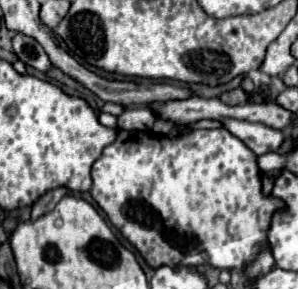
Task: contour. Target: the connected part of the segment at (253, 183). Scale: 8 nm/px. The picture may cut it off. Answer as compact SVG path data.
M198 129L198 131L190 131L186 135L178 135L178 137L160 137L160 135L142 133L142 131L120 131L116 141L102 151L100 159L94 161L92 181L94 181L94 185L92 185L90 193L92 193L94 201L108 215L108 219L122 233L122 237L128 239L140 251L140 255L146 259L146 263L152 269L158 269L160 265L172 265L172 267L174 265L190 265L190 267L212 265L212 267L220 267L220 269L244 271L244 261L254 261L254 257L260 253L262 245L268 245L266 231L270 227L270 217L276 209L282 207L282 203L278 203L278 199L262 195L260 169L256 165L256 155L240 139L230 135L226 129Z

